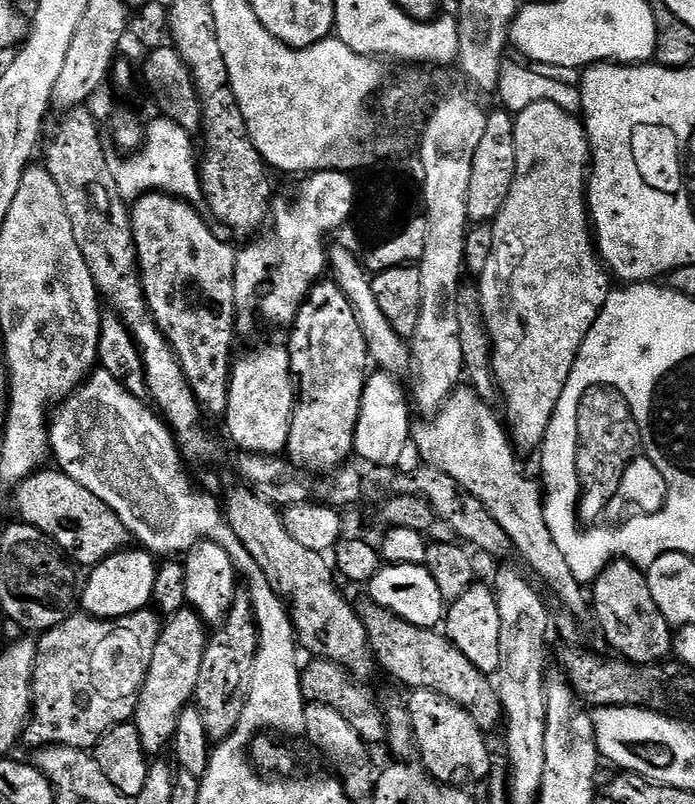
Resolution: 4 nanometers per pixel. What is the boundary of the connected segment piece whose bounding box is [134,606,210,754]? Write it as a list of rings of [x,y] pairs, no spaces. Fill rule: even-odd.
[[[187,606],[163,621],[158,646],[154,646],[154,658],[150,661],[150,670],[144,679],[134,717],[138,738],[149,754],[163,753],[160,751],[171,745],[182,710],[193,703],[198,670],[202,670],[202,658],[210,639],[209,633],[204,631],[204,621]]]

